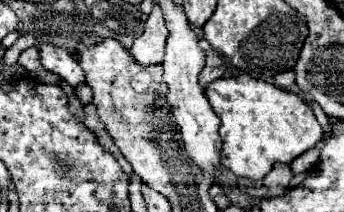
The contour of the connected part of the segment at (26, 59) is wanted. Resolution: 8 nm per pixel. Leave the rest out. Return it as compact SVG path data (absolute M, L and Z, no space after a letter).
M34 45L34 47L28 47L28 49L20 55L18 65L20 65L22 69L26 69L34 79L38 79L38 81L42 81L42 83L60 83L60 81L62 81L62 79L58 79L54 73L46 71L46 69L40 65L40 55L38 55L38 47L36 47L36 45Z

